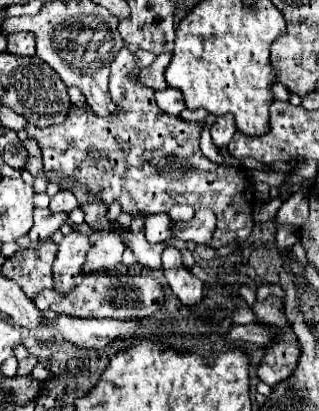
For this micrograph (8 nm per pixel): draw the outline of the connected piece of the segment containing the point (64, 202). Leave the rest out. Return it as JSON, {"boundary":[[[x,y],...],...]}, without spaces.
{"boundary":[[[59,190],[53,198],[51,198],[51,204],[49,204],[49,210],[51,212],[71,212],[79,206],[77,198],[69,192],[69,190]]]}

